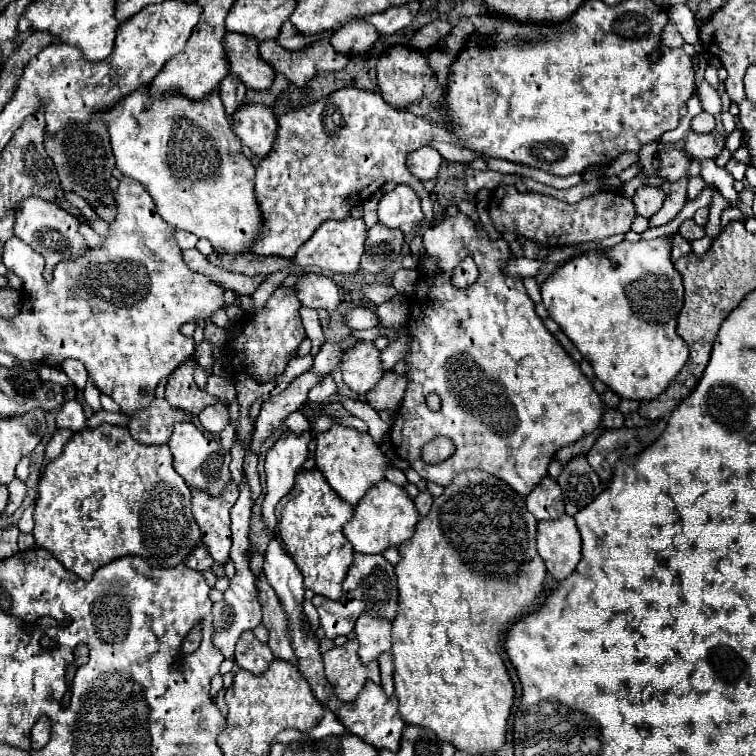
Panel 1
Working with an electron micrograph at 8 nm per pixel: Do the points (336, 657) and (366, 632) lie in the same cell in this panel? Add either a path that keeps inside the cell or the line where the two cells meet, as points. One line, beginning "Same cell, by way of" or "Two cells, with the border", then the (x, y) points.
Two cells, with the border (356, 639), (359, 641), (360, 644), (358, 651), (360, 661), (364, 665), (368, 665), (368, 663), (372, 662), (377, 662)

